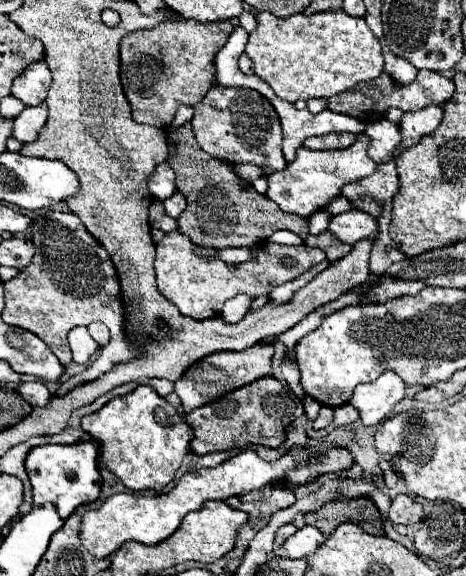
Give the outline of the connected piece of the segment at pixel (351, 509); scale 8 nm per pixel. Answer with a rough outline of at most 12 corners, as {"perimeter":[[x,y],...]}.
{"perimeter":[[340,498],[304,516],[324,536],[342,522],[384,534],[370,498]]}

